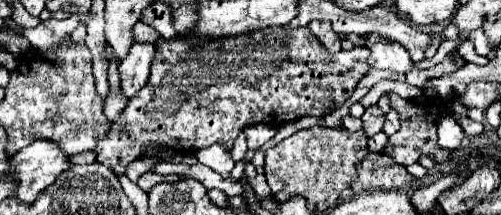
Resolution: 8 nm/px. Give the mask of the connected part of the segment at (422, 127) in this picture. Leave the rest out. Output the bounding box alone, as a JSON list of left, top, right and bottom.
[385,93,449,165]

